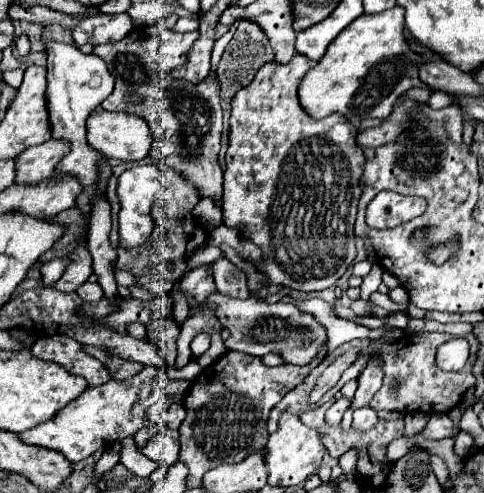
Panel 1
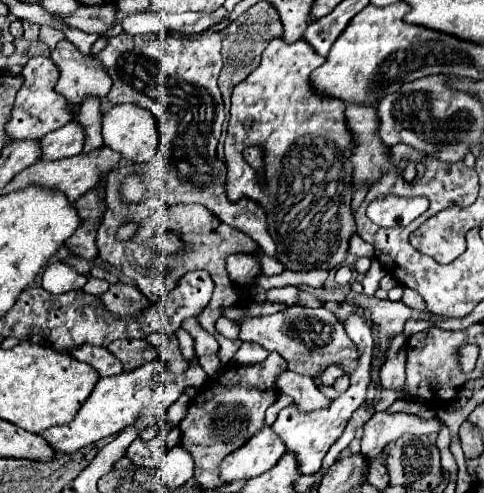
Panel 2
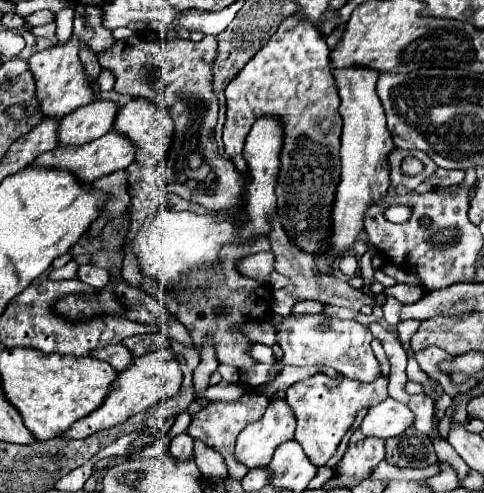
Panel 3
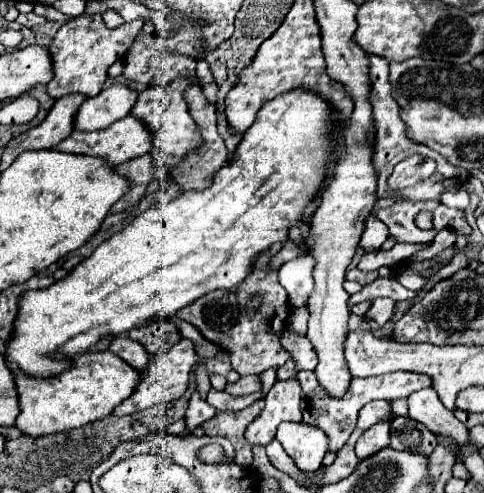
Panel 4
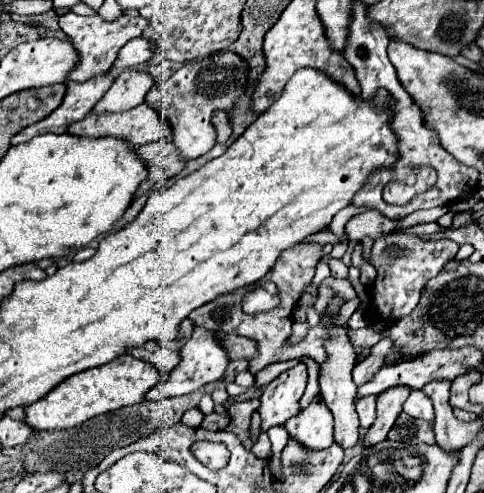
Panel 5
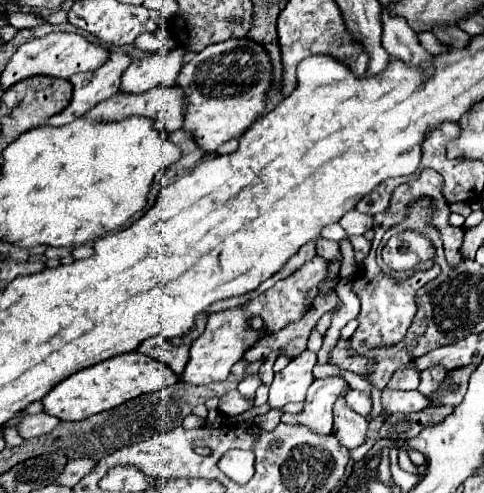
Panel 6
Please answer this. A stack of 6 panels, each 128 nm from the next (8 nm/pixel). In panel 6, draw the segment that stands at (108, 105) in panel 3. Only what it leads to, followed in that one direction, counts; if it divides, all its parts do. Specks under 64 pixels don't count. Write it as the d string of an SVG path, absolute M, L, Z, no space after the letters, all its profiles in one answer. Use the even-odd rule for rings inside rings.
M176 48L166 54L148 54L142 60L132 62L120 82L120 92L142 94L156 86L172 86L184 60L184 48Z

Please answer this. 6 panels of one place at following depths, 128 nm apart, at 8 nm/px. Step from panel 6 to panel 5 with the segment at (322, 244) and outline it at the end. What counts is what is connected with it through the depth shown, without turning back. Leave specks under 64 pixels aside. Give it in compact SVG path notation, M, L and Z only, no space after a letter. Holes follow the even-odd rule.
M324 256L324 260L330 264L330 270L332 270L334 278L348 278L348 268L344 266L342 260L334 260L330 256Z

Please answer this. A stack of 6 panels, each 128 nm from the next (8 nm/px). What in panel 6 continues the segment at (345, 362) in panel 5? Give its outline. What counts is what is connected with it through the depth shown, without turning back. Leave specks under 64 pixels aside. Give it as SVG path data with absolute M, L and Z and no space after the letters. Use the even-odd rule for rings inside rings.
M344 388L340 398L334 404L334 436L338 442L346 448L358 448L366 440L366 430L368 430L368 420L360 418L344 400L346 392L350 388Z

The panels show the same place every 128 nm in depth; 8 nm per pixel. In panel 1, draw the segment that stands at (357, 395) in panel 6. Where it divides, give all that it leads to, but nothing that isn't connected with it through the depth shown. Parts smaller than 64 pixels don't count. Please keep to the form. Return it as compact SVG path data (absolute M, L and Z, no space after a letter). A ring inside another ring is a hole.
M432 414L428 428L422 432L426 438L442 440L442 438L456 438L460 428L446 416L446 414Z

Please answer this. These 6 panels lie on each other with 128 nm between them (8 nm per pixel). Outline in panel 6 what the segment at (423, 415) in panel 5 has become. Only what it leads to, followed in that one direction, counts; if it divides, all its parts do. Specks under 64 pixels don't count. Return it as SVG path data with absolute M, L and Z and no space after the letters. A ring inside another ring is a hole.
M382 390L382 408L388 408L388 414L410 414L410 412L420 412L430 406L430 400L420 394L418 390L410 392L384 392Z

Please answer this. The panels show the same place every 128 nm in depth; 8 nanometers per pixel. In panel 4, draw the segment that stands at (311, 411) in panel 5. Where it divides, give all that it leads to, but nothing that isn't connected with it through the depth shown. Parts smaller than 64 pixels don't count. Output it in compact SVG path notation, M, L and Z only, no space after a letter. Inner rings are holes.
M280 424L276 440L282 444L286 454L304 472L314 472L322 466L328 438L320 428L300 424Z

